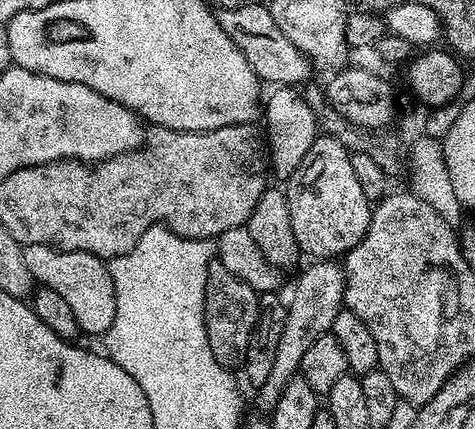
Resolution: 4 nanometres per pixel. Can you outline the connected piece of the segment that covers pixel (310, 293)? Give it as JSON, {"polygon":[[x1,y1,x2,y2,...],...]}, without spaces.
{"polygon":[[313,261,310,267,297,279,293,287,293,296,287,299,283,337,279,337,279,349,271,365,271,373,263,385,256,388,258,412,271,413,287,389,289,379,298,378,301,362,307,349,319,341,319,337,330,334,335,325,335,317,345,307,345,269,337,261]]}

